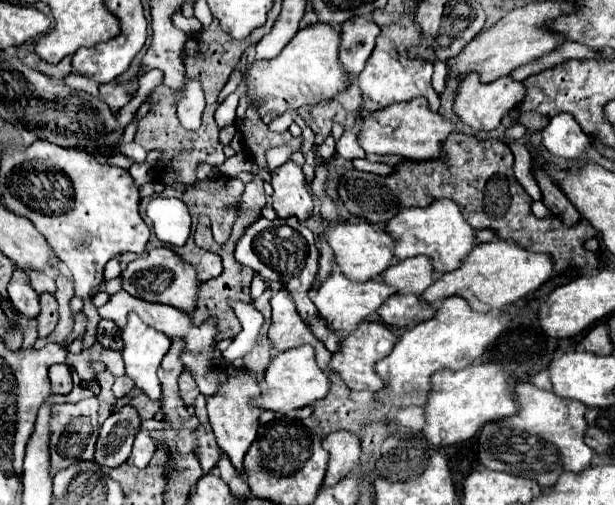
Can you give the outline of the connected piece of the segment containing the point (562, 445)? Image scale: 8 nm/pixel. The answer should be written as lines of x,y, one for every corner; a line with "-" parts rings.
520,382
514,392
518,394
520,412
482,428
478,434
480,462
490,470
534,478
542,488
552,488
562,472
586,470
594,456
594,450
584,442
588,430
588,422
584,418
586,406
576,400
564,400
554,392
540,390
530,382

